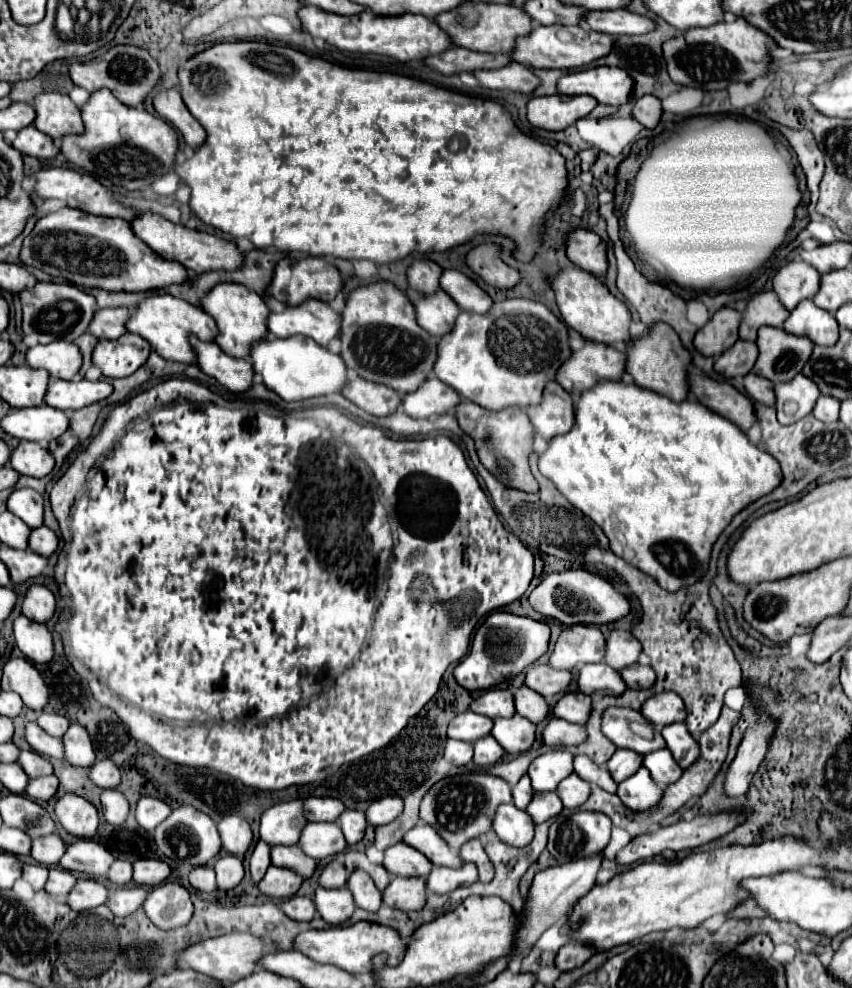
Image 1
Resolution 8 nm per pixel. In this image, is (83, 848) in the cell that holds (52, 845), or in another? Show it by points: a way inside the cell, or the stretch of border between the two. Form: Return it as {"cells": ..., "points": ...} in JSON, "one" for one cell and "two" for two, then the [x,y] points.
{"cells":"two","points":[[58,864],[58,861],[61,860],[62,855],[65,853],[67,843]]}

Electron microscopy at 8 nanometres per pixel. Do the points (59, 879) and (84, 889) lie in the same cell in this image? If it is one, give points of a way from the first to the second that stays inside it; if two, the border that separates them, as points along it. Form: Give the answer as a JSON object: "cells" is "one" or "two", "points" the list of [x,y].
{"cells":"two","points":[[64,900],[65,898],[67,898],[68,893],[74,888],[78,875]]}

